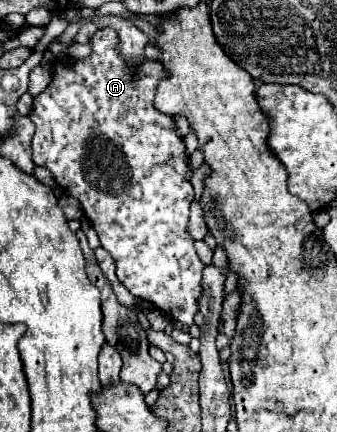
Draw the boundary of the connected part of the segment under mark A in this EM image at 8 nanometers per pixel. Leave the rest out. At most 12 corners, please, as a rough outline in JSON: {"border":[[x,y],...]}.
{"border":[[118,34],[34,98],[32,160],[116,276],[192,326],[190,156],[170,72]]}

